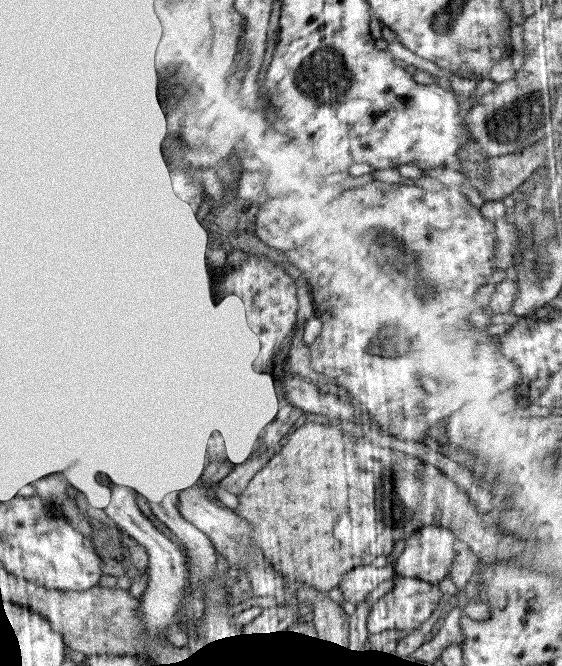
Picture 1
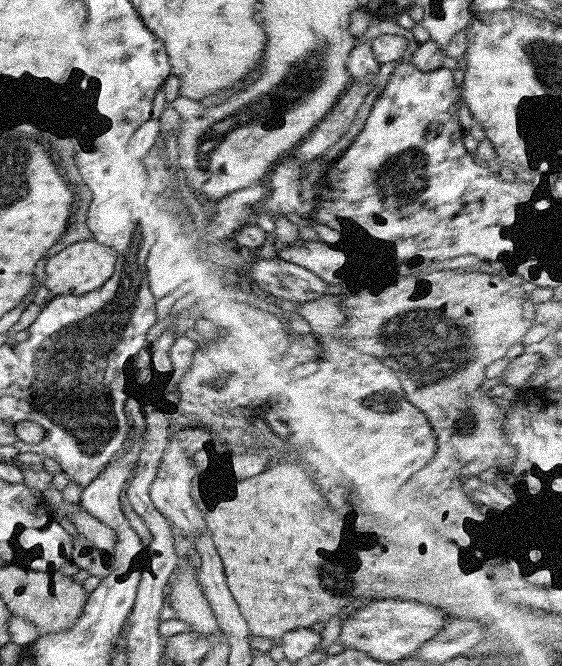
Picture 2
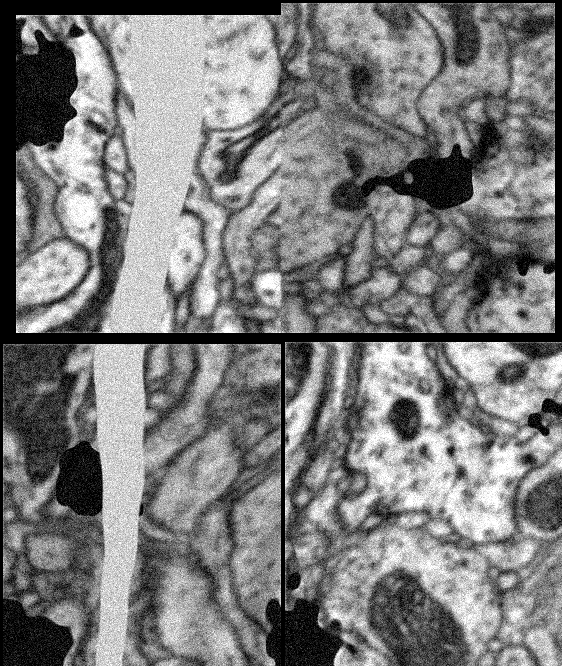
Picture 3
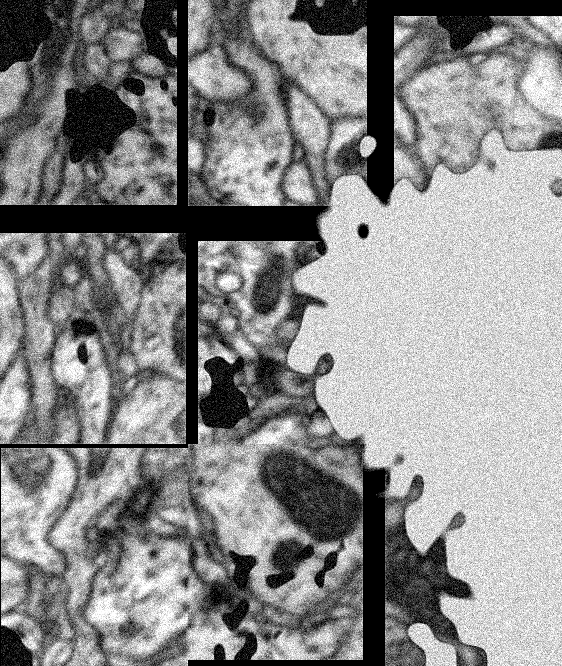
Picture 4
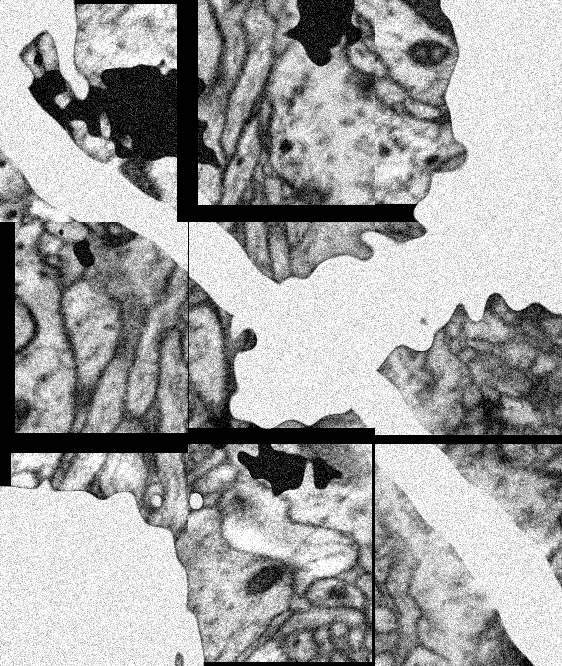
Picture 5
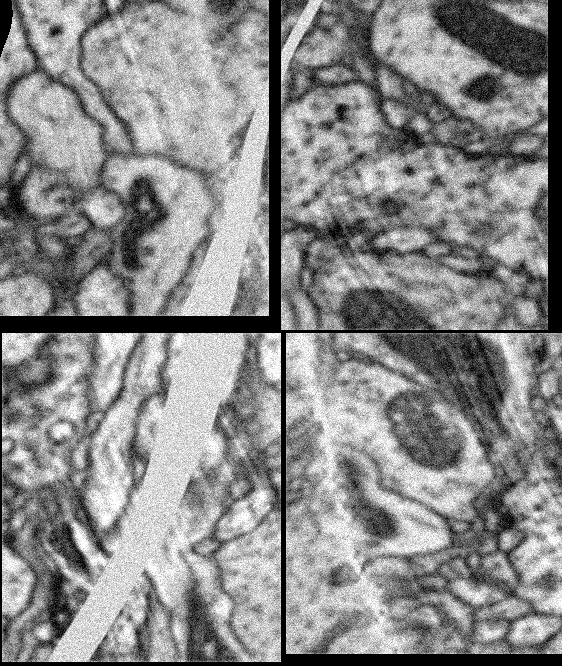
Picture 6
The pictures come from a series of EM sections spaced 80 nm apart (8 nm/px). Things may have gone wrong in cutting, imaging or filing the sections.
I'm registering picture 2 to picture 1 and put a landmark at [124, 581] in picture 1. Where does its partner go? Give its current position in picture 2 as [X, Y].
[88, 571]

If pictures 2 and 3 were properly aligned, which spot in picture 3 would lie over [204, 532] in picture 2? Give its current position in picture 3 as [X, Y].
[218, 549]

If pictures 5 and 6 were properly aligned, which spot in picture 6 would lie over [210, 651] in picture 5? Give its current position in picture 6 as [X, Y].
[299, 631]

